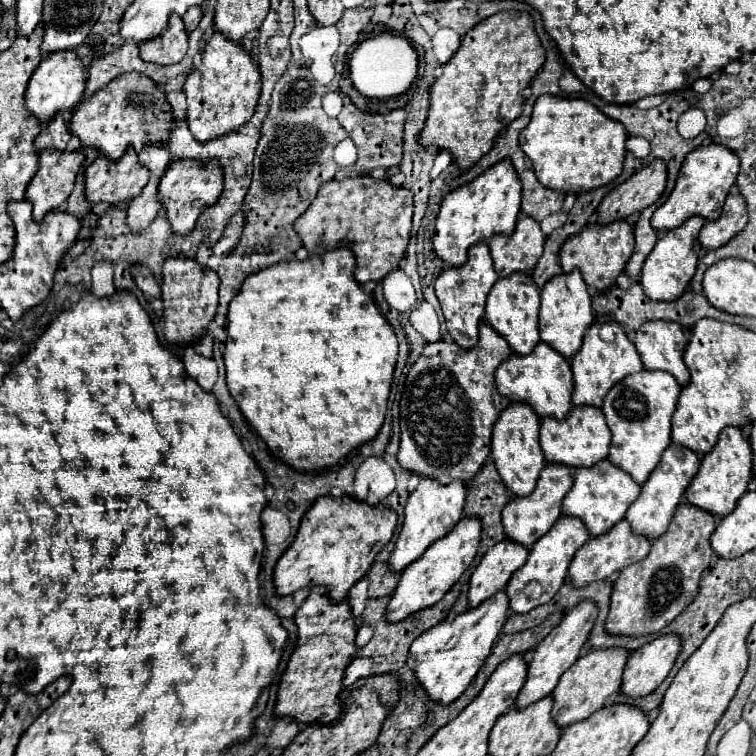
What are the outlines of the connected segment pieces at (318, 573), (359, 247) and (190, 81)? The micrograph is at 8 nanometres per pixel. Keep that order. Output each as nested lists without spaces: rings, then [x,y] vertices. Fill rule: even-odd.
[[[349,496],[317,498],[303,516],[293,544],[275,564],[275,592],[289,596],[301,588],[325,586],[331,602],[345,600],[349,588],[367,574],[377,552],[391,540],[395,526],[397,514],[389,508],[373,508]]]
[[[355,176],[345,180],[325,182],[317,198],[311,202],[307,212],[297,218],[295,232],[301,236],[303,246],[309,254],[319,254],[319,238],[325,240],[325,250],[347,246],[357,260],[355,280],[357,284],[365,282],[381,282],[391,270],[399,268],[399,260],[403,258],[409,238],[411,238],[411,218],[413,218],[413,192],[401,186],[393,186],[389,180],[375,180],[371,176]]]
[[[219,32],[211,34],[201,56],[201,66],[187,76],[183,88],[187,94],[189,130],[199,142],[209,142],[217,138],[217,134],[225,134],[225,130],[233,130],[233,126],[241,126],[241,122],[253,116],[261,92],[261,72],[243,46],[229,42],[229,38]]]

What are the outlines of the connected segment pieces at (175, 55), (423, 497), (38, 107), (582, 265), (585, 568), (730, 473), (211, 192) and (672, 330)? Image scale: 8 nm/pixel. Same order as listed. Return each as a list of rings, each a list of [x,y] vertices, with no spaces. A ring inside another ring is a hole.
[[[171,14],[167,30],[163,30],[155,38],[141,42],[139,52],[145,62],[155,62],[155,64],[179,62],[187,52],[187,32],[183,20],[177,14]]]
[[[421,478],[417,490],[407,500],[401,532],[399,532],[395,548],[387,560],[389,570],[391,572],[405,570],[411,562],[415,562],[419,556],[423,556],[423,552],[433,542],[447,536],[453,530],[453,526],[461,520],[463,504],[465,504],[465,484],[463,482],[451,482],[449,486],[441,486],[433,478]]]
[[[57,50],[45,56],[45,60],[37,66],[31,76],[31,82],[25,92],[25,106],[31,114],[35,114],[41,122],[49,122],[57,112],[75,108],[85,92],[87,72],[83,60],[75,54],[75,50]]]
[[[619,220],[607,226],[587,226],[581,234],[569,238],[561,248],[561,268],[563,272],[579,270],[583,274],[583,280],[589,288],[597,290],[599,294],[605,294],[609,288],[615,286],[615,280],[619,274],[623,274],[631,254],[633,254],[635,238],[633,238],[633,226],[627,220]]]
[[[621,520],[617,526],[613,526],[613,530],[609,530],[609,534],[605,534],[605,538],[597,538],[597,542],[587,540],[577,550],[577,554],[573,556],[571,566],[569,566],[569,582],[575,588],[583,588],[583,586],[587,586],[591,582],[605,580],[605,578],[617,574],[619,570],[623,570],[625,566],[631,566],[631,564],[643,560],[649,554],[649,546],[651,546],[649,538],[635,536],[631,532],[629,522],[627,520]]]
[[[725,428],[721,432],[721,438],[709,454],[701,458],[701,466],[689,488],[685,490],[685,502],[691,506],[697,506],[713,516],[727,516],[735,510],[737,500],[747,492],[747,484],[751,480],[751,446],[743,438],[741,430],[737,428]]]
[[[181,158],[179,162],[175,160],[167,168],[167,172],[159,184],[161,204],[167,212],[173,232],[177,232],[177,234],[191,232],[197,218],[203,214],[205,208],[209,208],[209,206],[213,206],[213,202],[217,202],[221,192],[223,192],[223,168],[219,166],[217,160],[205,162],[205,164],[201,164],[197,160],[189,160],[189,158]]]
[[[647,322],[633,336],[643,368],[649,372],[665,370],[673,374],[681,386],[689,384],[689,372],[683,362],[687,342],[687,332],[675,322]]]

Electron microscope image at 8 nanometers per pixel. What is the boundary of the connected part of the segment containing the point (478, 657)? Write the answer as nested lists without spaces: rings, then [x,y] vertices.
[[[505,590],[497,592],[493,598],[487,598],[481,606],[467,610],[453,620],[443,620],[439,626],[433,626],[425,634],[421,634],[409,648],[407,666],[415,672],[417,682],[425,688],[427,696],[441,706],[457,700],[469,682],[475,678],[477,670],[489,656],[501,626],[505,624],[509,614],[509,604],[505,598]]]

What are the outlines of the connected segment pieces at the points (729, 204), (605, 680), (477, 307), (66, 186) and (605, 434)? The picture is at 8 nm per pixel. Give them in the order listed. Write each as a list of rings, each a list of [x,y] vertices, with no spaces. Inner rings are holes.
[[[729,194],[725,204],[723,204],[723,214],[719,220],[705,222],[701,234],[699,234],[699,244],[705,250],[717,250],[725,246],[731,238],[735,238],[749,222],[747,216],[747,206],[741,194]]]
[[[609,648],[609,650],[591,650],[583,658],[579,658],[561,678],[555,686],[553,694],[553,720],[557,726],[565,728],[573,722],[579,722],[583,718],[589,718],[593,712],[605,706],[605,700],[611,694],[619,692],[621,686],[621,674],[623,666],[629,658],[627,650],[621,648]]]
[[[481,242],[469,250],[469,262],[465,266],[443,270],[441,278],[437,278],[435,292],[437,292],[437,298],[441,302],[447,330],[453,336],[457,346],[469,350],[479,342],[479,324],[483,320],[487,294],[491,292],[491,288],[497,280],[499,278],[493,270],[493,260],[489,258],[489,248],[485,242]]]
[[[41,150],[39,172],[33,176],[25,192],[25,198],[33,204],[33,218],[37,222],[41,222],[49,210],[61,208],[69,198],[83,160],[83,152]]]
[[[577,406],[561,422],[557,422],[555,418],[545,418],[545,422],[541,422],[539,444],[545,462],[549,464],[563,464],[567,468],[591,468],[607,458],[611,446],[611,434],[601,410],[589,406]]]

